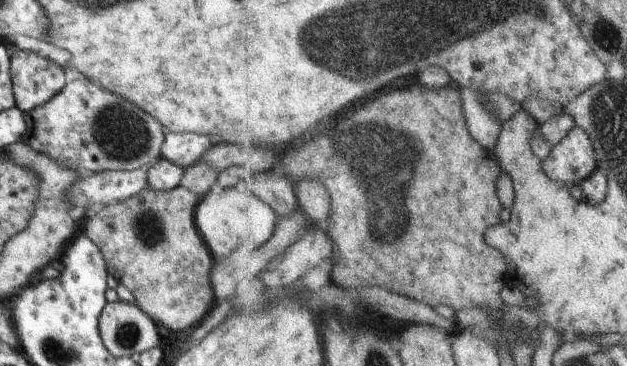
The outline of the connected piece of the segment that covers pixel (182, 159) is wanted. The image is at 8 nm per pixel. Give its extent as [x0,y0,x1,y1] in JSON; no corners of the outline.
[159,133,209,168]

